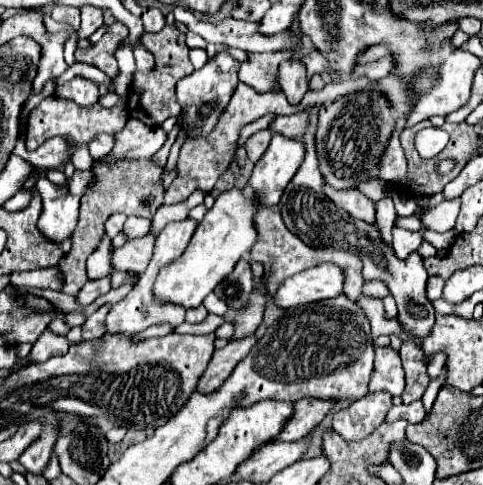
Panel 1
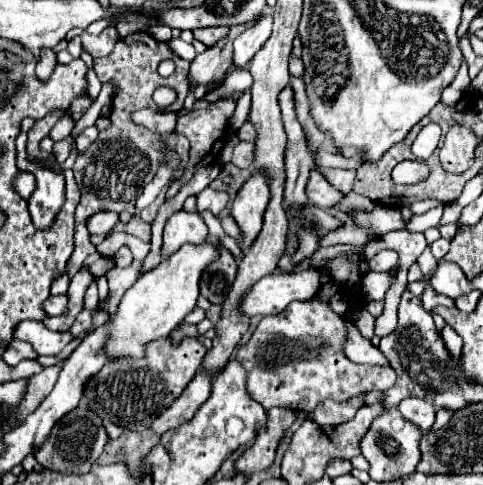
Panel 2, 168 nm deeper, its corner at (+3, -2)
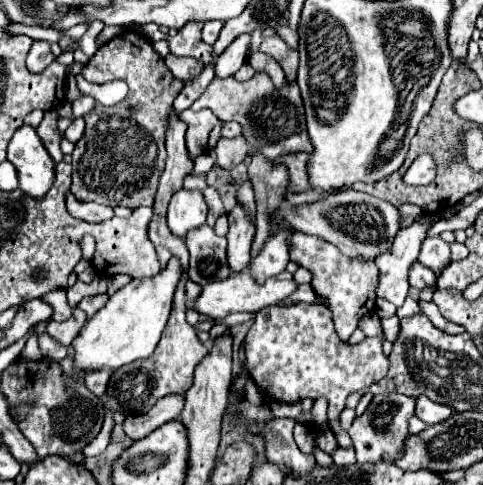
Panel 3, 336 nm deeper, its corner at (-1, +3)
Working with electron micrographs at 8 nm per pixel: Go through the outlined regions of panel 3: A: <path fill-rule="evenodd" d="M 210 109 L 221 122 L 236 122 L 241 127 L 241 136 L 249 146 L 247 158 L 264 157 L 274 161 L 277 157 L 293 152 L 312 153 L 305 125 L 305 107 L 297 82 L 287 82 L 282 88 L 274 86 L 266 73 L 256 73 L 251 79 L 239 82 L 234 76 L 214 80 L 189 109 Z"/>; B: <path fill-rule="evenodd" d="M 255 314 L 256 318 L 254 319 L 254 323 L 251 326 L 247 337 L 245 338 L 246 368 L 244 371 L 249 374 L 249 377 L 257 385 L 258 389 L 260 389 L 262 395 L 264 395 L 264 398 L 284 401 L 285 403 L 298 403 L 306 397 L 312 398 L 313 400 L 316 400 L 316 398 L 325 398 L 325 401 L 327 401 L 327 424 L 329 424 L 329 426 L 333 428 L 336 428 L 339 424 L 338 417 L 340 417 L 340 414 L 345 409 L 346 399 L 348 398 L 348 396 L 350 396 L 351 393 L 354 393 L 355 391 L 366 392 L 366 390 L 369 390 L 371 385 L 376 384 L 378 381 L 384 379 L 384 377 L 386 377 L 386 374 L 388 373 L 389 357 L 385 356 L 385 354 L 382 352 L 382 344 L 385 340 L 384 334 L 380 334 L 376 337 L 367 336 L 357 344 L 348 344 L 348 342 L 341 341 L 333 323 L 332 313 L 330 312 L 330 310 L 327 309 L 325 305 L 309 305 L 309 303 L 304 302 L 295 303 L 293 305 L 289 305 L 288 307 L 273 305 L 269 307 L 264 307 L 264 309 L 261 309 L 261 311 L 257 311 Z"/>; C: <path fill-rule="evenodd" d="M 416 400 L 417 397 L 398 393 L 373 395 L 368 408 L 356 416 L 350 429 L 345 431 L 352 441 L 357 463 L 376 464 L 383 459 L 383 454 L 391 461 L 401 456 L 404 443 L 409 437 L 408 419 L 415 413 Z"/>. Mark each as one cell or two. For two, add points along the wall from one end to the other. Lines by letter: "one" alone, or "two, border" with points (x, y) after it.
A: one
B: one
C: one

